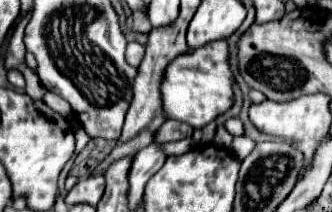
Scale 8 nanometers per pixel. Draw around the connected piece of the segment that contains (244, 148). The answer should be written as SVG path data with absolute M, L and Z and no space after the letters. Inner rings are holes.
M240 135L240 137L234 137L230 151L232 151L232 155L234 155L238 161L242 161L244 157L248 157L248 153L252 153L254 147L256 147L256 143L254 143L250 137Z

